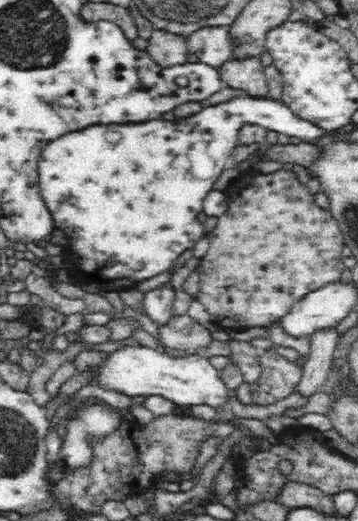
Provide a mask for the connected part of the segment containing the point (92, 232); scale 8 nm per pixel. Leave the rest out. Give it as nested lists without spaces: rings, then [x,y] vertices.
[[[247,95],[234,97],[223,103],[216,105],[210,105],[204,107],[200,112],[196,114],[190,114],[184,118],[178,118],[174,122],[174,118],[166,118],[166,120],[147,120],[146,122],[134,122],[134,124],[108,124],[108,126],[90,126],[90,128],[84,128],[80,132],[70,132],[66,136],[61,136],[60,140],[54,140],[52,144],[48,144],[48,148],[44,148],[42,152],[42,158],[38,162],[38,174],[40,174],[40,186],[39,190],[42,192],[42,198],[44,199],[44,206],[50,211],[52,219],[54,219],[54,226],[56,229],[60,229],[64,233],[66,238],[65,260],[68,261],[68,265],[64,268],[64,271],[68,272],[68,275],[72,278],[76,278],[76,282],[84,282],[84,284],[94,284],[99,290],[126,290],[127,287],[134,288],[138,282],[144,282],[148,278],[154,278],[158,274],[168,270],[174,260],[180,256],[183,252],[188,252],[188,249],[196,244],[196,240],[200,240],[200,236],[204,236],[204,224],[200,224],[200,220],[196,220],[196,216],[200,216],[200,210],[202,210],[202,200],[214,190],[214,182],[220,178],[220,174],[226,170],[226,168],[232,163],[232,152],[239,144],[239,134],[248,125],[260,125],[260,127],[266,130],[274,130],[274,132],[280,132],[280,134],[288,134],[288,136],[296,137],[304,142],[315,142],[317,139],[330,133],[321,129],[320,127],[309,123],[308,121],[300,118],[288,104],[281,100],[274,100],[266,97],[250,97]]]

